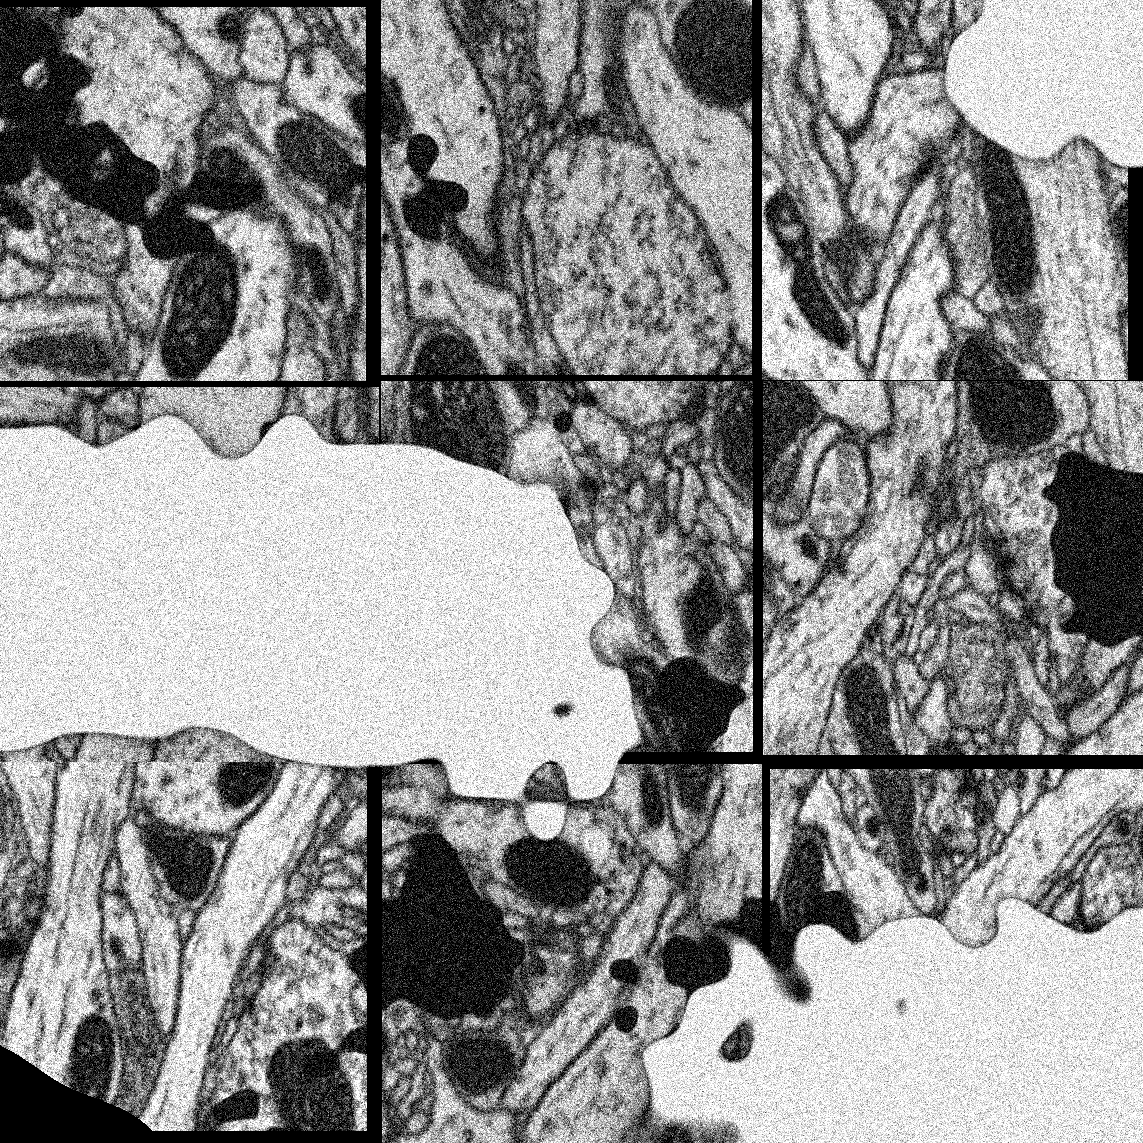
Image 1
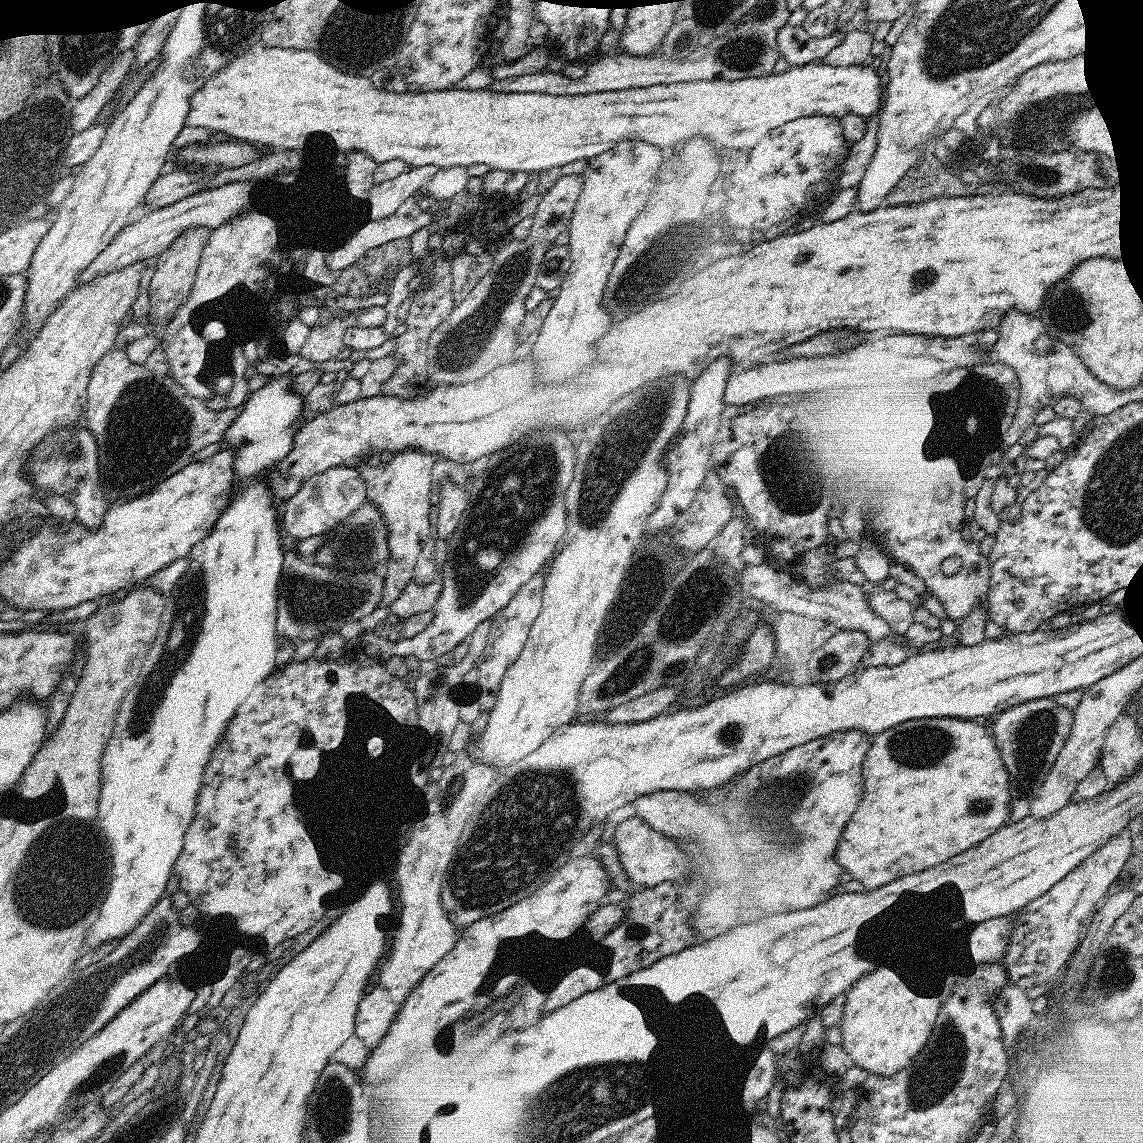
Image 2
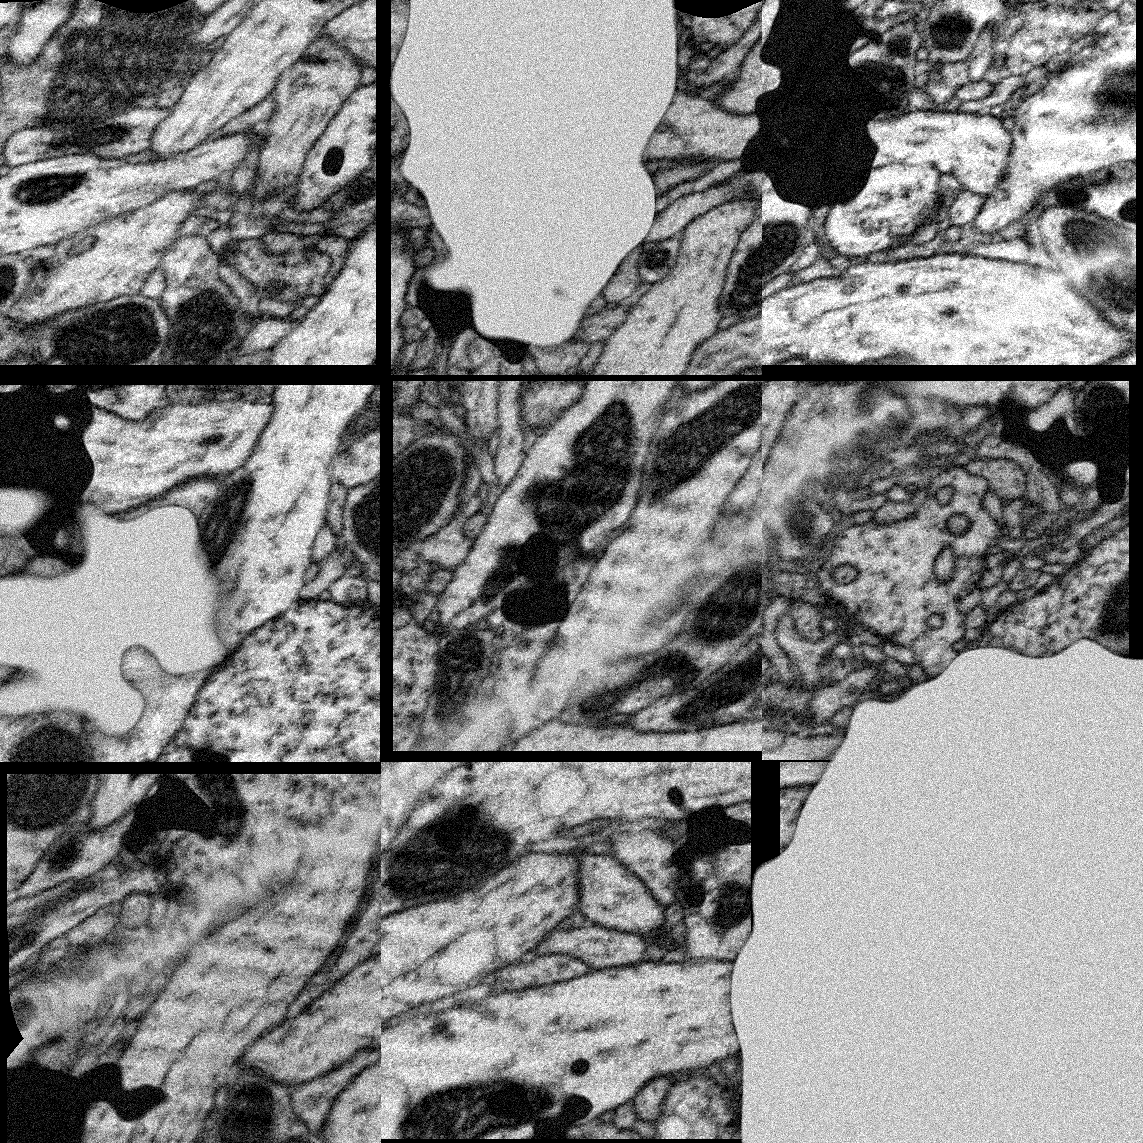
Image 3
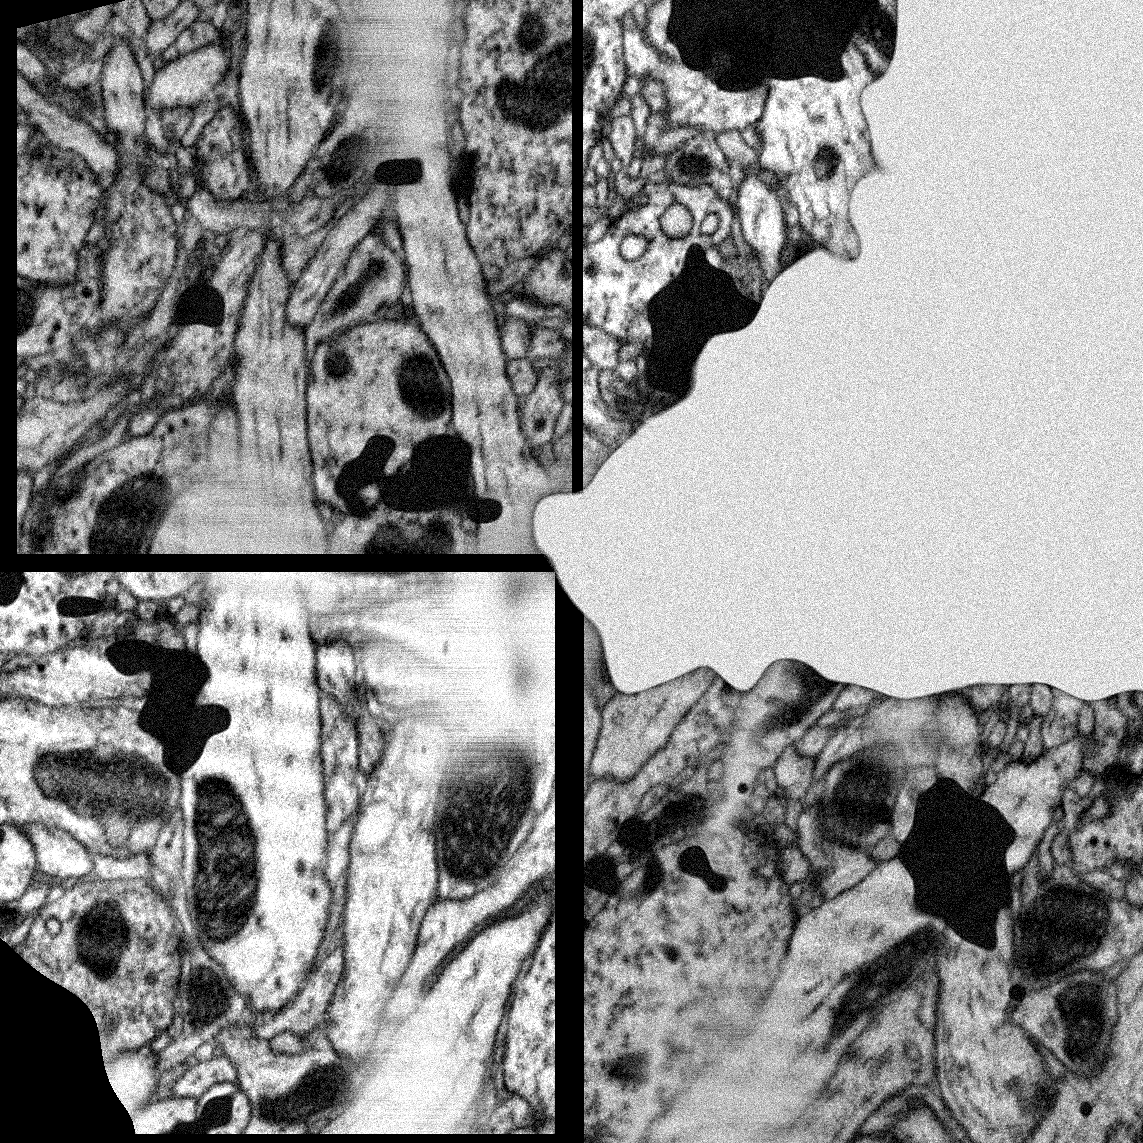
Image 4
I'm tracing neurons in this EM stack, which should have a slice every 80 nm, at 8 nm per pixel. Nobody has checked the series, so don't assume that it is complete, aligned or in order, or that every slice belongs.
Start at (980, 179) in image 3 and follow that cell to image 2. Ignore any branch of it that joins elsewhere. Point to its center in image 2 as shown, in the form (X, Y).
(278, 99)

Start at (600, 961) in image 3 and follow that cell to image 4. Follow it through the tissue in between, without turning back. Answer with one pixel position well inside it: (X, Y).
(336, 678)

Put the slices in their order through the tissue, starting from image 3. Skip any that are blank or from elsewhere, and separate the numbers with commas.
3, 4, 2, 1

